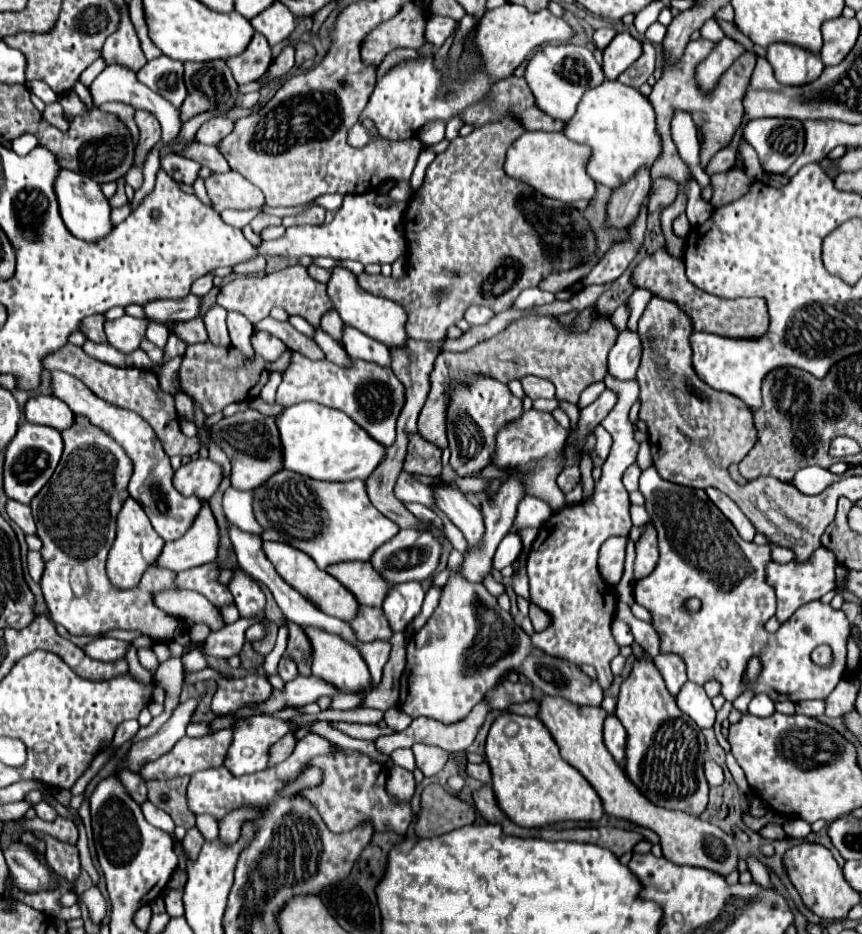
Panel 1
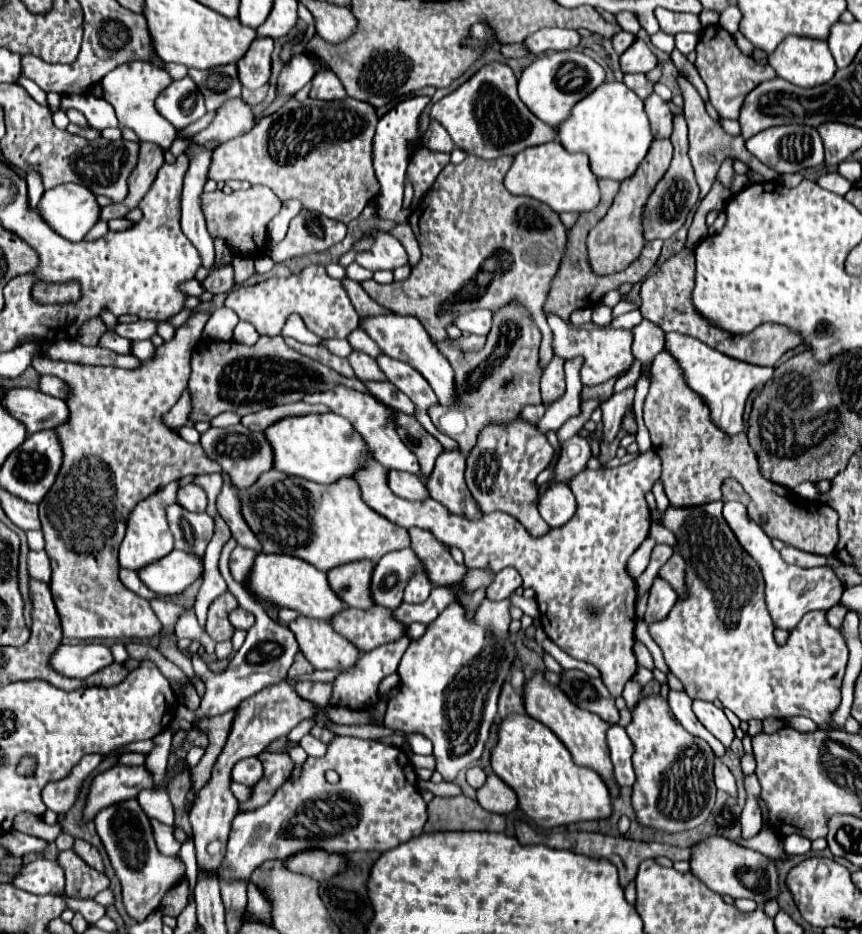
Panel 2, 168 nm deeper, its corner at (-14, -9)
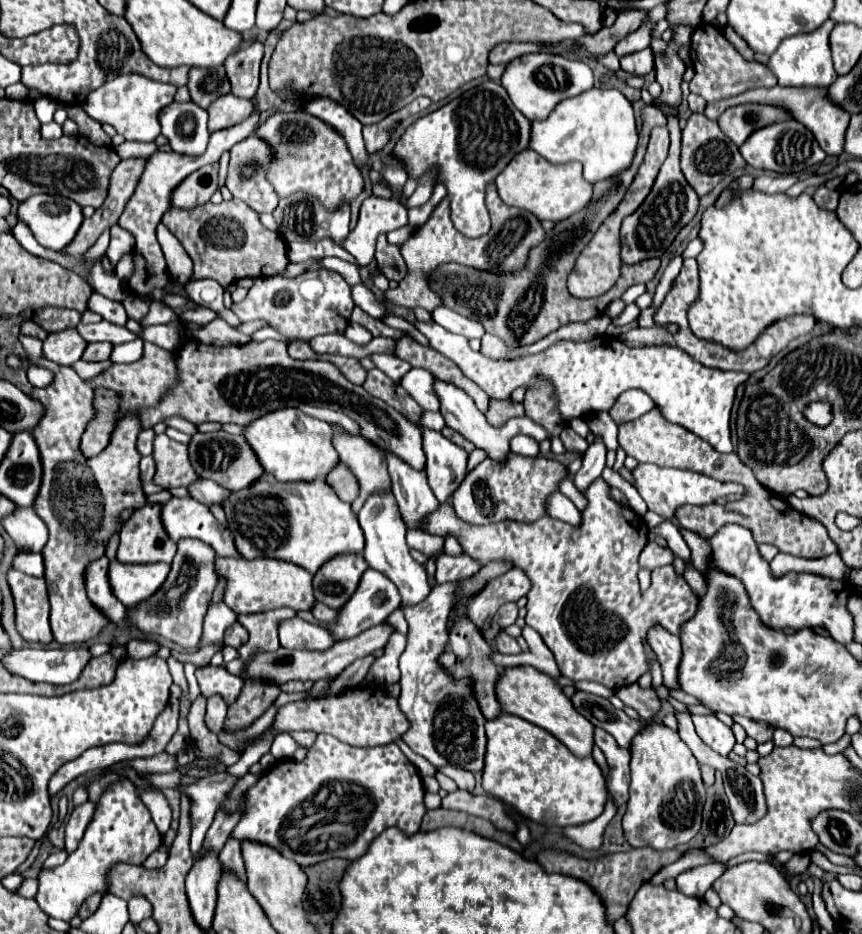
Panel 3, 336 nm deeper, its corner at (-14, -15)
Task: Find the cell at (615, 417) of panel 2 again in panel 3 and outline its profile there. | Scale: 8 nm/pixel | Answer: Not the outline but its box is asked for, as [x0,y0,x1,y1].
[573,436,607,492]

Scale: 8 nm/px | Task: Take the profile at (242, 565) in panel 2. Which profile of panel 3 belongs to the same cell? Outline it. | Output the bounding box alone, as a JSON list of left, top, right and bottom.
[161,496,241,558]

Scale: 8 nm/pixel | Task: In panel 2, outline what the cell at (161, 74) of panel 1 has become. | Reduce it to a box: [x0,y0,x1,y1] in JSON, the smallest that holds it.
[155,76,205,130]

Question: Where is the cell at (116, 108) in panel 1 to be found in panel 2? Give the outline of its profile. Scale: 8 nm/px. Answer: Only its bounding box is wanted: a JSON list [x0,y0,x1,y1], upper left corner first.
[101,62,177,148]

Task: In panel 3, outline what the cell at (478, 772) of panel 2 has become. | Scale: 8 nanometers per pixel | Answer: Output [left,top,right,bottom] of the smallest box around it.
[439,766,475,792]

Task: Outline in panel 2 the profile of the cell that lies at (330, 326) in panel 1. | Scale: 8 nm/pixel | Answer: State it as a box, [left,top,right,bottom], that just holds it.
[349,350,387,382]

